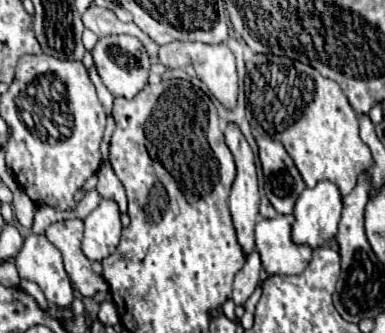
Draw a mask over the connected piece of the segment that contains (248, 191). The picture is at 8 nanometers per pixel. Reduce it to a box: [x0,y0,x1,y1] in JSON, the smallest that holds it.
[225,122,259,254]

